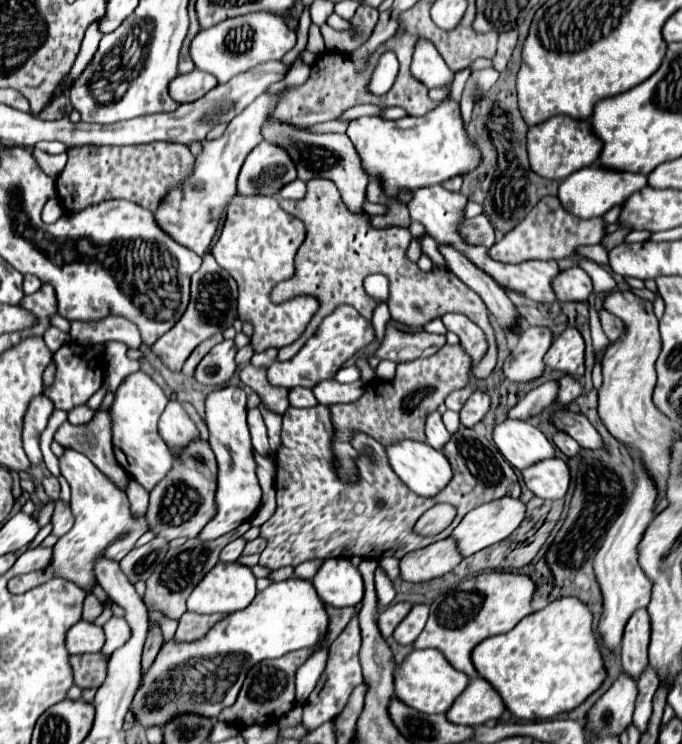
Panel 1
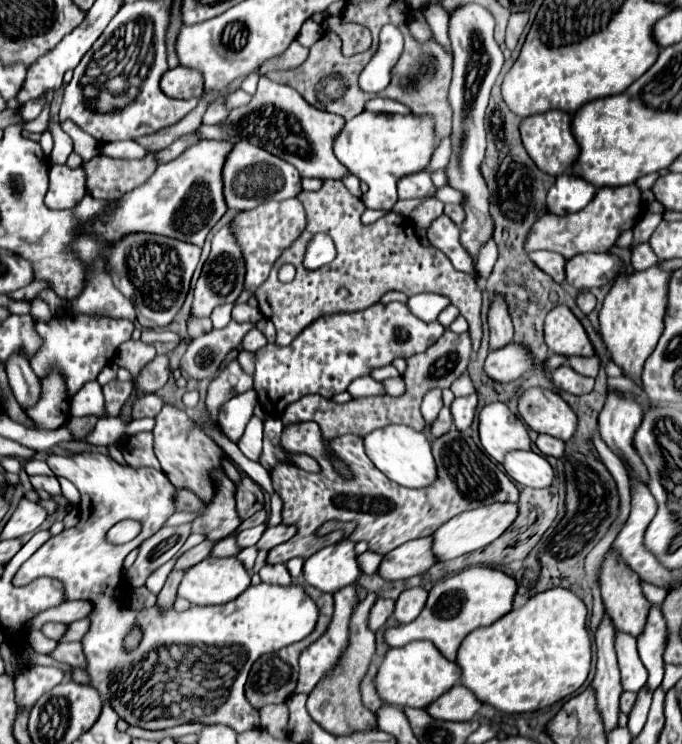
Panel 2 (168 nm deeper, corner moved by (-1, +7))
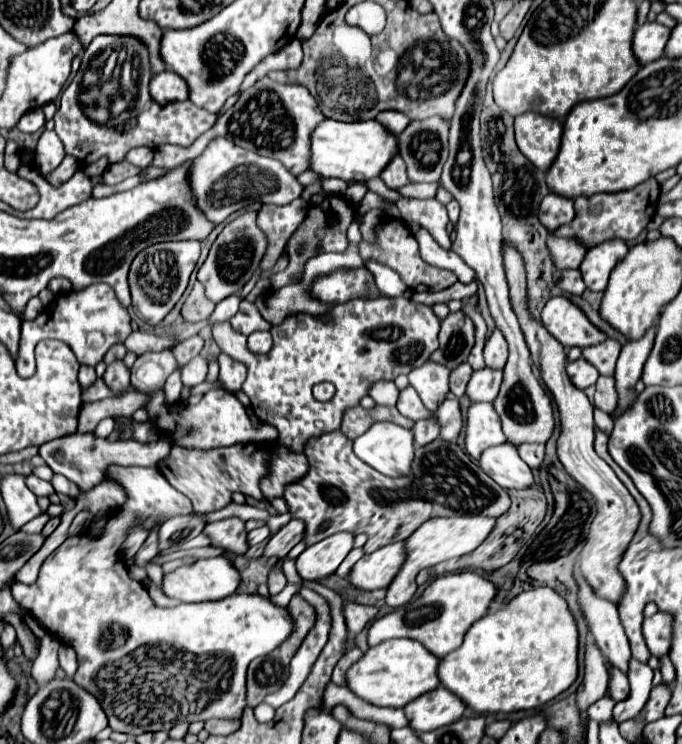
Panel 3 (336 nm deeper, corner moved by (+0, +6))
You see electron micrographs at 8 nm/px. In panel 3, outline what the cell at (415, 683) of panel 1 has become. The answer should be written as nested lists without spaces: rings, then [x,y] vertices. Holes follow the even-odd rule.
[[[389,639],[377,647],[371,647],[349,671],[347,687],[371,705],[379,707],[405,707],[417,697],[437,689],[441,685],[437,675],[439,659],[433,657],[419,641],[413,639]]]

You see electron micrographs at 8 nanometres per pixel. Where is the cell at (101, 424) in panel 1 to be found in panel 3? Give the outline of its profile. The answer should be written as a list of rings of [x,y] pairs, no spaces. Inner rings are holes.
[[[115,361],[107,367],[105,375],[103,375],[103,381],[105,385],[111,389],[113,395],[119,395],[119,393],[125,393],[129,389],[129,369],[123,365],[123,361]]]

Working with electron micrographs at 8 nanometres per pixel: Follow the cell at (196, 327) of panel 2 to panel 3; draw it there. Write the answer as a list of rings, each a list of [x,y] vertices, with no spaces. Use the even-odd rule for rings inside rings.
[[[197,281],[191,295],[187,297],[187,301],[183,303],[183,309],[181,309],[181,315],[187,323],[197,323],[197,321],[205,321],[211,313],[213,313],[215,305],[205,299],[203,295],[203,289],[201,289],[201,283]]]

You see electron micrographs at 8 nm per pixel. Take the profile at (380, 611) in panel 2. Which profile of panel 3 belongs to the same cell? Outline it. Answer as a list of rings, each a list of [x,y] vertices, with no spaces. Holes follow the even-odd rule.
[[[349,601],[345,607],[345,619],[347,619],[347,631],[349,637],[355,637],[357,633],[361,633],[379,613],[379,607],[373,605],[359,605]]]

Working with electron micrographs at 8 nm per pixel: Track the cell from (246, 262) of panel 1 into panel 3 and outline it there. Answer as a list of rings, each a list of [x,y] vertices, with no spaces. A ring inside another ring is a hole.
[[[299,197],[289,205],[263,205],[257,211],[257,227],[267,237],[267,249],[259,263],[261,271],[271,271],[285,249],[285,241],[293,235],[305,217],[307,203]]]

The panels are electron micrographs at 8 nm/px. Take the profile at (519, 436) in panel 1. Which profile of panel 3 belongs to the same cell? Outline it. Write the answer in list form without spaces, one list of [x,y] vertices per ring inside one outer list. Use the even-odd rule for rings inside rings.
[[[473,403],[467,413],[465,431],[465,451],[473,457],[473,461],[479,461],[487,447],[507,443],[507,437],[501,429],[501,419],[493,403]]]

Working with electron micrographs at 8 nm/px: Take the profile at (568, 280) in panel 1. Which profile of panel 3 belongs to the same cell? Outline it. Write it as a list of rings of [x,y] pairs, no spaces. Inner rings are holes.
[[[605,241],[597,249],[589,249],[581,261],[581,277],[591,291],[603,291],[607,287],[613,267],[627,255],[627,245],[623,241]]]

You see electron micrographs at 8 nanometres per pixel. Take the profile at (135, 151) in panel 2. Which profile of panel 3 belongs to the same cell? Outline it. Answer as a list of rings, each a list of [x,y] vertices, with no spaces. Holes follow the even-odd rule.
[[[135,147],[135,149],[131,149],[131,151],[125,155],[125,159],[127,159],[129,163],[133,163],[133,165],[147,167],[147,165],[151,163],[151,159],[153,159],[153,149],[149,149],[149,147]]]

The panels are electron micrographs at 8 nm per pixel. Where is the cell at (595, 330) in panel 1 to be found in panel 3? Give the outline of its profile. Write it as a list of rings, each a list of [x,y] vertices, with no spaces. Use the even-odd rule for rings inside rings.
[[[599,377],[597,391],[595,391],[595,407],[597,409],[615,409],[617,407],[617,393],[613,377]]]

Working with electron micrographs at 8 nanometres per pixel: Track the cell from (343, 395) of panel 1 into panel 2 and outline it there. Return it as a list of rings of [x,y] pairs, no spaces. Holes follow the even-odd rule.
[[[372,376],[356,378],[356,380],[348,386],[348,392],[350,392],[354,398],[360,398],[360,396],[384,396],[384,394],[386,394],[386,390],[382,388],[382,382],[374,380]]]

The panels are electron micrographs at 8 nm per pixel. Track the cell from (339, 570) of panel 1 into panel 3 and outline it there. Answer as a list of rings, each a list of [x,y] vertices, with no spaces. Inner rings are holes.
[[[335,533],[323,541],[307,547],[295,561],[299,575],[305,581],[319,581],[337,571],[343,559],[353,549],[353,533]]]

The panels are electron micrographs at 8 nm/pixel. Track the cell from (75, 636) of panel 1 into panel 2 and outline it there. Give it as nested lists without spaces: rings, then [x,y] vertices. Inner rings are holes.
[[[46,622],[42,626],[42,634],[46,638],[54,638],[54,640],[60,640],[62,634],[66,632],[66,624],[56,624],[56,622]]]

